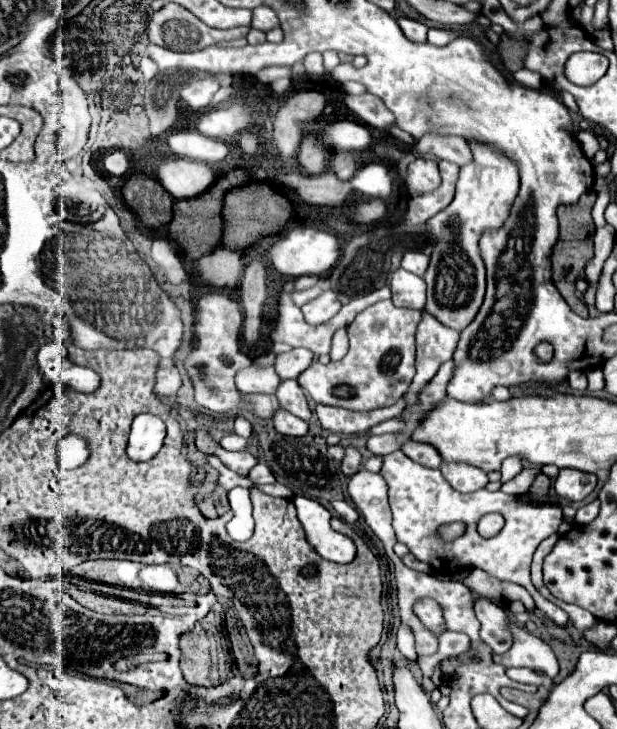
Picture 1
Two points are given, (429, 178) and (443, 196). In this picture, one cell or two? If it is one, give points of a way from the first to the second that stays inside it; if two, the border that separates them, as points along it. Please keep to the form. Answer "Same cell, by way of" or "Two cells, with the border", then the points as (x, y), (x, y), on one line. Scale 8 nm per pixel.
Two cells, with the border (419, 195), (432, 193), (433, 191), (436, 191), (439, 188), (439, 185), (441, 184), (440, 169), (438, 163), (435, 160)

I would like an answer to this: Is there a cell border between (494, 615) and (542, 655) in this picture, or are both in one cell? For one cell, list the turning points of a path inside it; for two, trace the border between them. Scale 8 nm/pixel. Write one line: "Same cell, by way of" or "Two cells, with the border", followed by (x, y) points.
Two cells, with the border (494, 654), (506, 653), (511, 648), (512, 635), (510, 634), (510, 631), (507, 627), (508, 620), (510, 618)

